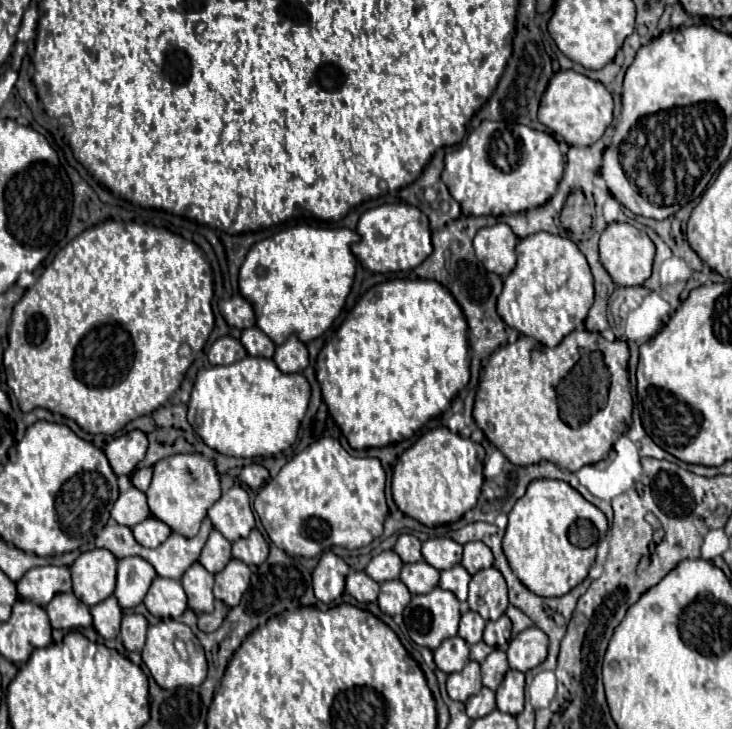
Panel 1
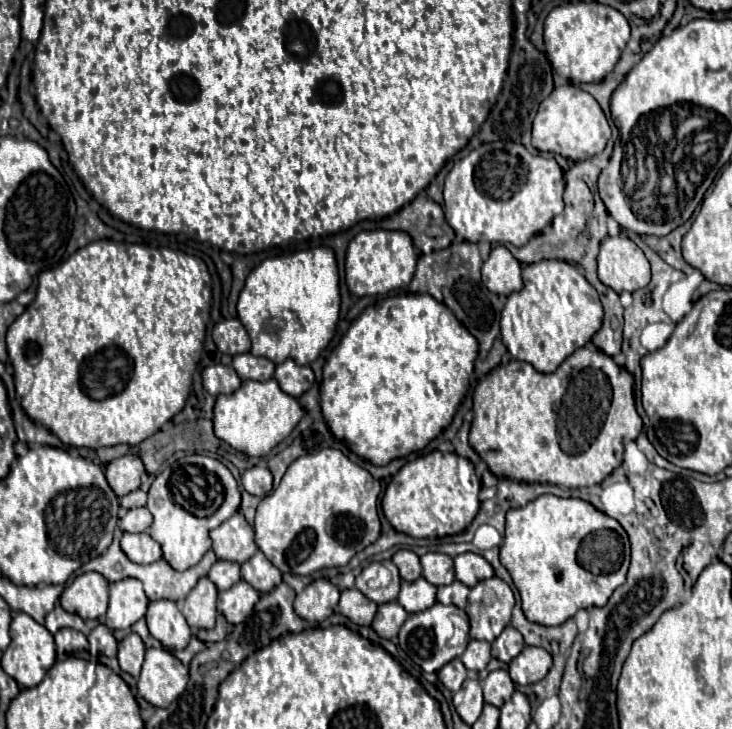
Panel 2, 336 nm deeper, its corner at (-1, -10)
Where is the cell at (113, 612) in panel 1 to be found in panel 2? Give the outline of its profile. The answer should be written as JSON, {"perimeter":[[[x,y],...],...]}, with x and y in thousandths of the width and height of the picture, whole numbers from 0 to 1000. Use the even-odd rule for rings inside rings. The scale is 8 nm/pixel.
{"perimeter":[[[133,856],[119,875],[124,900],[135,901],[138,898],[146,900],[146,903],[160,900],[160,878],[157,878],[154,867],[143,856]]]}

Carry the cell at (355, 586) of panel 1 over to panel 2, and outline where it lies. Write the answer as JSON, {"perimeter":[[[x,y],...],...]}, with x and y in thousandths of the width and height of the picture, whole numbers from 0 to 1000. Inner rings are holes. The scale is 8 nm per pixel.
{"perimeter":[[[480,807],[480,809],[466,812],[460,840],[474,845],[477,850],[482,850],[490,859],[501,859],[501,856],[507,856],[512,840],[515,840],[515,829],[507,826],[504,820],[496,820],[496,815],[490,815],[490,809]]]}

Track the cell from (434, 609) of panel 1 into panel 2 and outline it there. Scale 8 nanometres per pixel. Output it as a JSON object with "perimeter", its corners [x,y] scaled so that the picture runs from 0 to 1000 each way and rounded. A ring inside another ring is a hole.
{"perimeter":[[[594,826],[581,840],[559,842],[556,853],[548,859],[548,867],[545,867],[545,886],[581,922],[597,922],[605,911],[611,911],[619,903],[627,903],[635,894],[638,881],[641,881],[638,859],[641,859],[641,850],[638,850],[635,837]]]}

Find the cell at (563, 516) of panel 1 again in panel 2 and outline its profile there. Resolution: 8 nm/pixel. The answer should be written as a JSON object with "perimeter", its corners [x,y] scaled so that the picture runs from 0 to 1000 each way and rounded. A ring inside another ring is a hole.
{"perimeter":[[[742,678],[731,683],[731,689],[693,702],[684,771],[695,782],[701,801],[709,809],[720,850],[742,859],[761,859],[786,845],[791,834],[824,831],[837,809],[854,798],[854,787],[859,779],[859,741],[848,719],[813,700],[805,689],[796,689],[791,683],[764,683],[755,678]]]}

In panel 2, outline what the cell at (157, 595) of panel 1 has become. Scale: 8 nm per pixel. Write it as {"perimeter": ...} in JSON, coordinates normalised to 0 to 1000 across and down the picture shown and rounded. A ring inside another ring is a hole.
{"perimeter":[[[212,823],[204,826],[201,834],[201,859],[204,867],[234,892],[250,892],[261,875],[261,861],[250,848],[247,837],[234,823]]]}

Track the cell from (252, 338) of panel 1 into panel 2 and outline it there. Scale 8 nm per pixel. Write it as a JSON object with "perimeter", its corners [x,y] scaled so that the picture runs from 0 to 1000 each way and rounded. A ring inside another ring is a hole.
{"perimeter":[[[340,483],[318,488],[318,505],[329,521],[354,521],[354,524],[373,519],[376,510],[376,499],[370,494],[346,488]]]}

